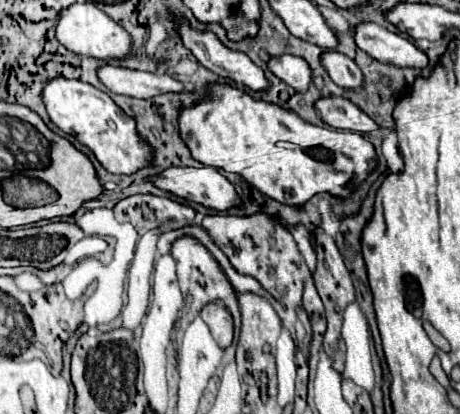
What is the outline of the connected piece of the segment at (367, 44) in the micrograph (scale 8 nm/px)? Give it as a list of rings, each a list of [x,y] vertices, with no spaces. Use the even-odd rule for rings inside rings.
[[[366,23],[358,25],[354,33],[356,45],[378,59],[380,63],[390,63],[396,67],[414,67],[414,69],[424,69],[428,65],[428,55],[420,51],[412,41],[390,33],[388,29]]]

